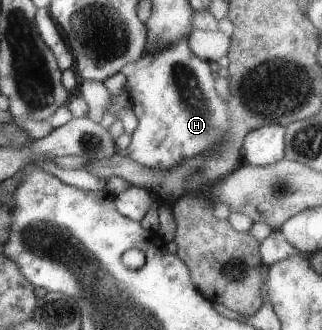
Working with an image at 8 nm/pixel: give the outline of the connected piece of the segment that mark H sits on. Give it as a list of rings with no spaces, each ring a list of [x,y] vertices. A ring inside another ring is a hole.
[[[187,37],[177,38],[177,42],[169,42],[167,46],[153,46],[153,50],[149,50],[149,52],[144,51],[143,56],[136,62],[133,62],[133,73],[131,76],[126,77],[126,85],[129,88],[129,96],[131,97],[131,109],[137,118],[137,126],[133,134],[131,134],[131,142],[129,142],[129,146],[126,148],[128,158],[152,170],[169,170],[169,168],[181,164],[185,158],[192,158],[197,156],[197,154],[203,154],[203,152],[211,150],[213,144],[222,144],[223,138],[225,138],[225,134],[229,130],[229,112],[227,112],[226,100],[222,100],[218,96],[214,90],[213,83],[209,64],[205,60],[200,60],[191,52],[187,43]]]

